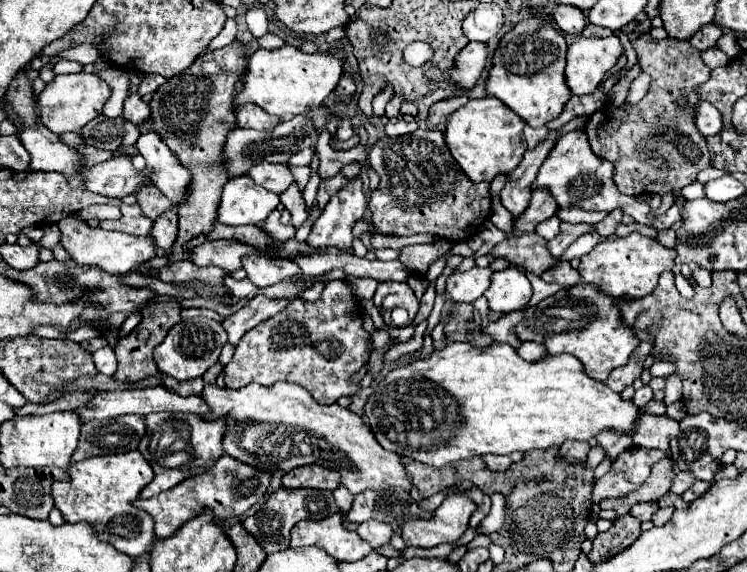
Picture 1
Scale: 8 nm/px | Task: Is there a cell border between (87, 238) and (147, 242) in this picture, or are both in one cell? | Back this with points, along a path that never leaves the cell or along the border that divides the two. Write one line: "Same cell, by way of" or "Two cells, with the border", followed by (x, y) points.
Same cell, by way of (131, 249)

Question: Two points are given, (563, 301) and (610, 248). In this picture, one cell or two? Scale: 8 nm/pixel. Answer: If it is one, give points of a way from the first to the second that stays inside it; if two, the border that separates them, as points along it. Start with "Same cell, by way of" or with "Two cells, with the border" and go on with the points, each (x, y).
Two cells, with the border (578, 284), (591, 284), (595, 287), (598, 287), (601, 291), (608, 293), (609, 295), (618, 298), (626, 298)

